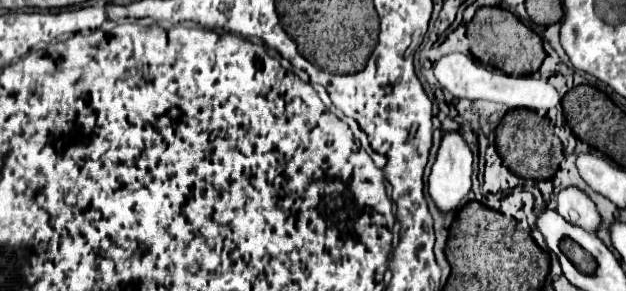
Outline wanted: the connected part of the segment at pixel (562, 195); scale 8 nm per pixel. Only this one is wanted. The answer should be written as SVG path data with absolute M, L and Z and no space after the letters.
M564 187L556 195L556 211L568 221L574 223L586 231L596 231L600 225L600 215L596 211L596 205L590 201L590 197L580 191L578 187Z

